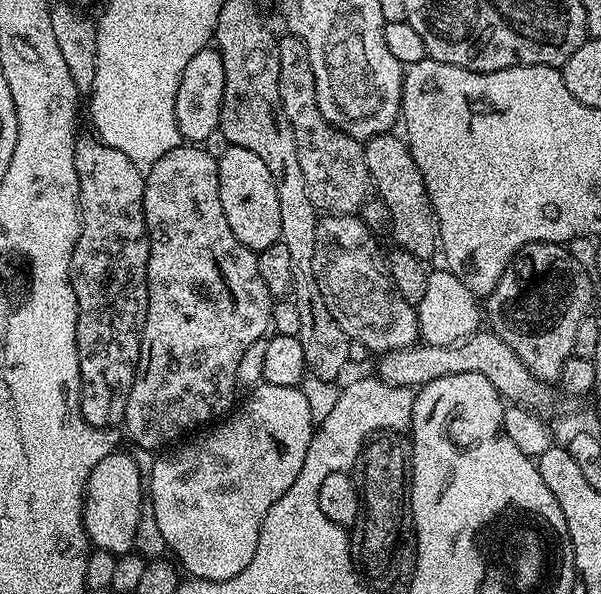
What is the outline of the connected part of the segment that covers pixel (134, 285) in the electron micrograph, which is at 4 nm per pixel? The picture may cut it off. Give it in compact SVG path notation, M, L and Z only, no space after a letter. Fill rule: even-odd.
M77 135L74 145L80 233L70 258L70 278L78 302L80 413L90 426L112 430L124 423L148 309L145 173L122 150L114 150L114 146L106 146L95 135L87 135Z

